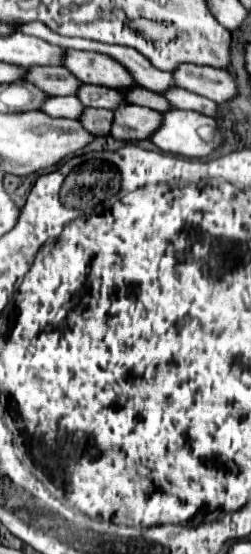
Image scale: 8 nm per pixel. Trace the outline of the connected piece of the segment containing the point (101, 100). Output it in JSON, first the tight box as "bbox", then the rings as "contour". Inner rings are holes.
{"bbox":[75,85,125,109],"contour":[[[83,85],[75,95],[77,95],[77,99],[83,101],[85,107],[107,107],[107,109],[113,109],[113,107],[125,103],[121,91],[99,87],[99,85]]]}

